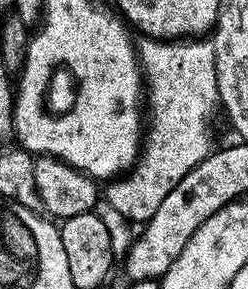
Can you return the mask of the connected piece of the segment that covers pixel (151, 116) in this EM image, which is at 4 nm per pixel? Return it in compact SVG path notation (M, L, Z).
M189 37L186 39L170 39L161 42L159 39L141 38L138 43L138 58L142 83L146 88L146 130L142 135L142 154L136 160L132 170L111 180L108 187L103 188L102 195L108 198L108 203L97 202L94 210L96 216L106 224L110 233L110 249L113 256L122 257L132 248L134 230L128 224L128 219L137 225L147 223L150 217L154 217L158 205L162 200L198 165L206 156L212 154L214 144L208 140L208 118L212 110L220 107L220 94L218 93L218 77L214 65L214 45L208 37Z

